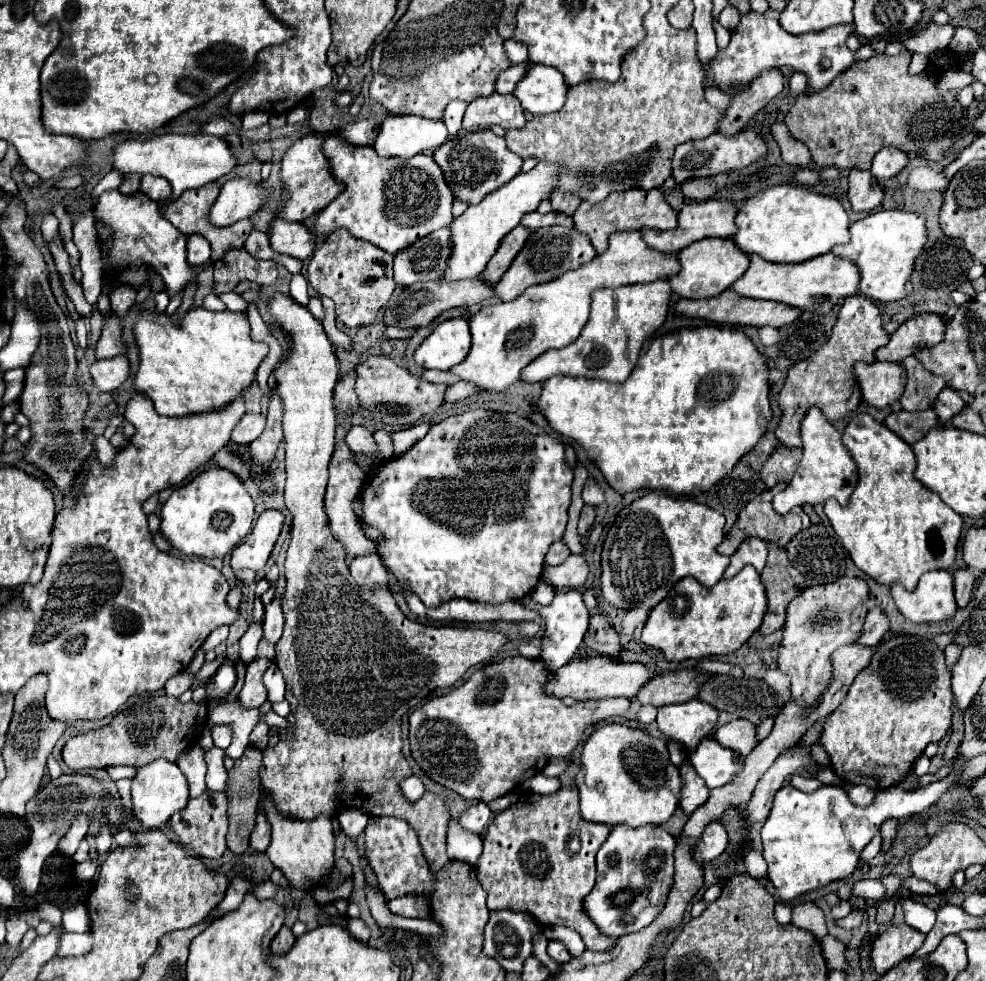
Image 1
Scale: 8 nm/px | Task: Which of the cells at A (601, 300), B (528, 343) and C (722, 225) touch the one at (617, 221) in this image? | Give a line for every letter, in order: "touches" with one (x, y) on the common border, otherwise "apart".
A: apart
B: touches (613, 233)
C: touches (663, 230)

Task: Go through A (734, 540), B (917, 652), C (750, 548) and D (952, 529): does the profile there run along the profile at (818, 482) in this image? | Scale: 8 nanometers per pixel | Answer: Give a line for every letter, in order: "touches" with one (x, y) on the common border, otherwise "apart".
A: touches (782, 513)
B: apart
C: apart
D: touches (857, 473)

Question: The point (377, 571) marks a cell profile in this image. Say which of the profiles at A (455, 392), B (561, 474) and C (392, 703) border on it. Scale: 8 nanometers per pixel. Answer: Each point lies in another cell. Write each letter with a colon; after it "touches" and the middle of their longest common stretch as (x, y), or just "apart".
A: apart
B: touches (381, 561)
C: touches (361, 584)

